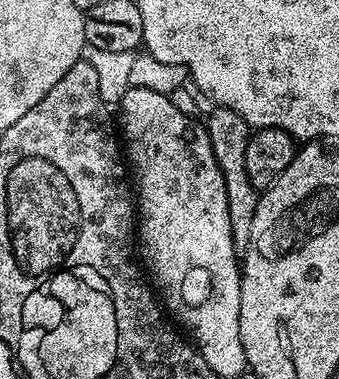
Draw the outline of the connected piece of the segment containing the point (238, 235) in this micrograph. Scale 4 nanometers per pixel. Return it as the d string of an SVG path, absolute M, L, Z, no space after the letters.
M219 106L206 116L206 127L210 146L214 150L214 158L222 170L222 178L226 184L226 202L230 210L230 230L234 246L237 250L243 250L248 247L250 226L254 226L254 214L260 201L258 190L252 185L250 178L246 178L246 146L250 129L241 116L234 114L229 108Z

